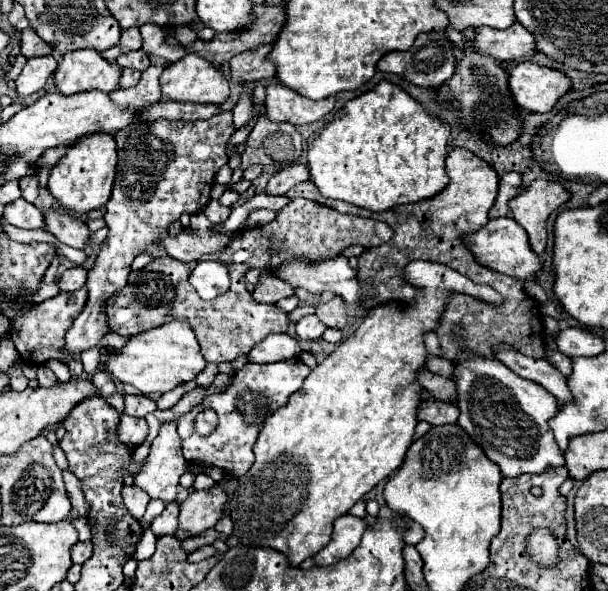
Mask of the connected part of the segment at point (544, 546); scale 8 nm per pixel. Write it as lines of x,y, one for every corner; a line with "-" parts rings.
539,528
527,536
525,554
539,566
551,568
559,562
559,544
551,530

